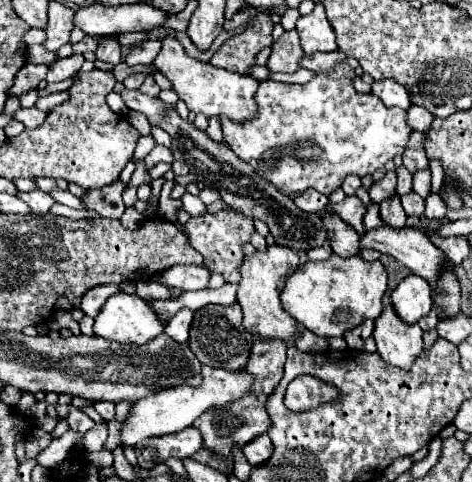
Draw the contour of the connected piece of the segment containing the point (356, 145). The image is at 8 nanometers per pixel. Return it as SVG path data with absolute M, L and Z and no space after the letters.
M341 63L329 73L317 73L305 85L287 85L271 79L261 81L253 97L257 103L257 117L247 123L237 123L229 121L227 117L221 117L223 139L241 161L249 163L263 179L271 181L287 197L295 199L309 187L321 191L323 195L331 195L337 187L341 187L345 175L353 173L363 177L373 173L375 169L383 169L389 159L405 151L405 145L411 135L411 129L407 125L407 111L397 107L385 107L381 99L373 93L357 93L353 87L353 79L353 67Z

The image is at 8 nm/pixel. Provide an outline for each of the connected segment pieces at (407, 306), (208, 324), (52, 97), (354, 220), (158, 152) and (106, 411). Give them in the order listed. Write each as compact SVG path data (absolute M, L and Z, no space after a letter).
M413 273L407 275L397 285L397 289L391 293L391 303L395 305L397 315L405 323L417 323L433 307L429 281L419 275L413 275Z
M237 303L221 307L221 305L207 305L195 311L191 331L189 331L189 347L201 361L201 365L217 365L219 369L237 371L243 369L249 353L251 353L253 339L249 331L243 327L243 313Z
M68 91L46 95L37 100L37 108L41 109L42 111L48 112L55 106L58 106L59 103L65 103L65 101L69 99L69 97L70 96Z
M345 197L341 203L329 203L327 205L327 213L337 213L347 225L351 225L359 235L365 233L363 227L363 215L365 215L365 205L355 197Z
M155 145L155 149L145 157L145 163L147 167L151 169L155 163L159 161L165 161L165 163L173 163L173 155L171 155L171 149L163 147L163 145Z
M99 401L99 403L95 403L95 409L105 421L111 421L115 417L115 403L111 403L111 401Z

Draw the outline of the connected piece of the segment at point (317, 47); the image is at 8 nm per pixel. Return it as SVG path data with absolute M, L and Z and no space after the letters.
M315 3L315 9L309 15L299 17L297 31L299 31L301 47L305 53L337 51L335 33L325 17L325 9L321 3Z

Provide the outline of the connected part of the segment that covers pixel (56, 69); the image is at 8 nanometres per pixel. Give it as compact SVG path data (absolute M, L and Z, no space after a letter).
M71 55L67 59L59 59L57 63L51 63L45 81L63 81L73 77L81 69L83 61L85 61L83 55Z

